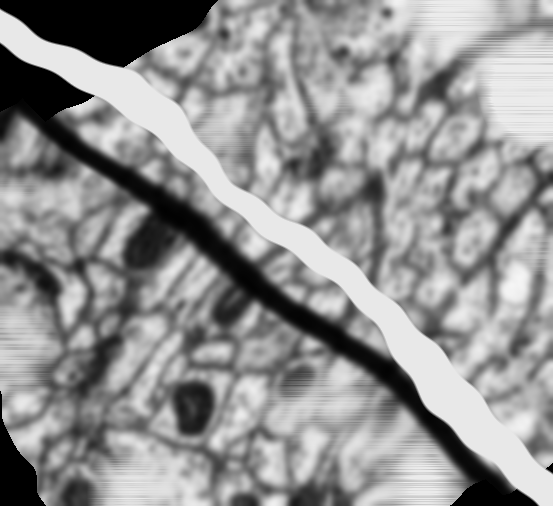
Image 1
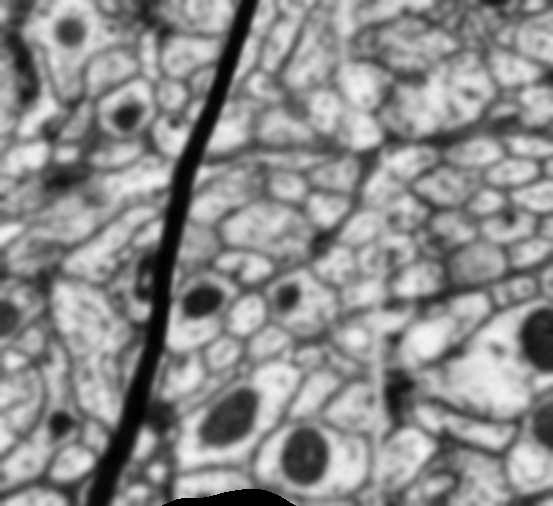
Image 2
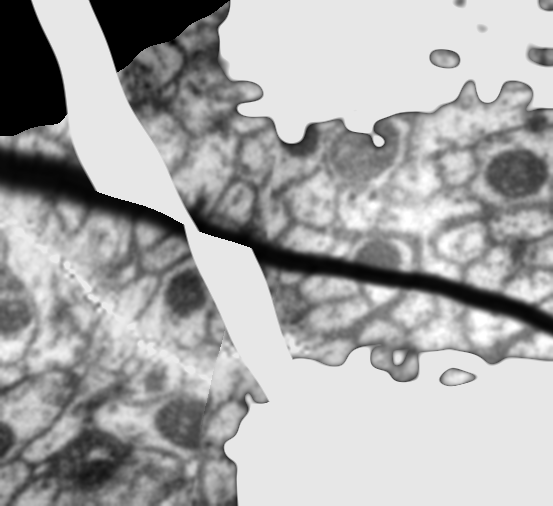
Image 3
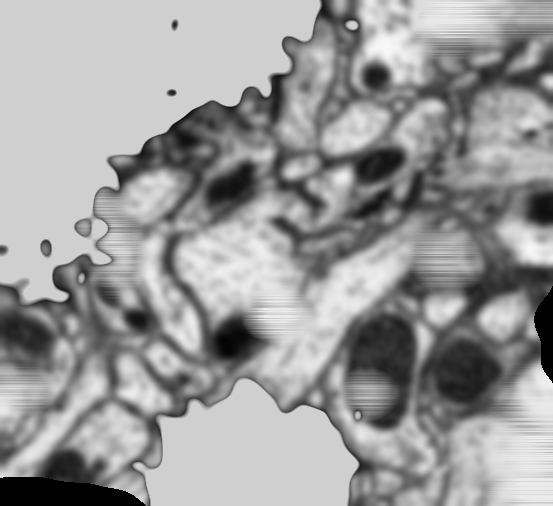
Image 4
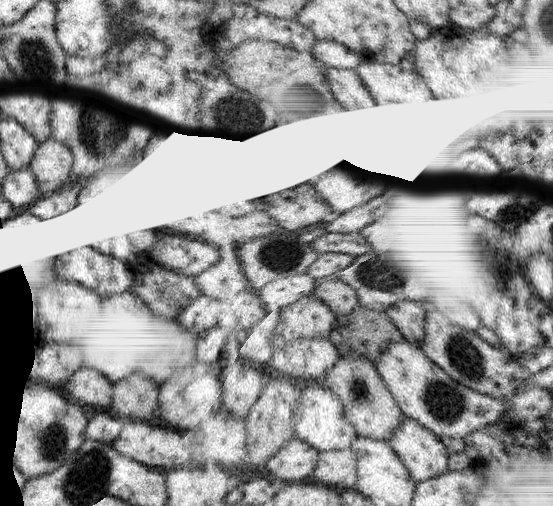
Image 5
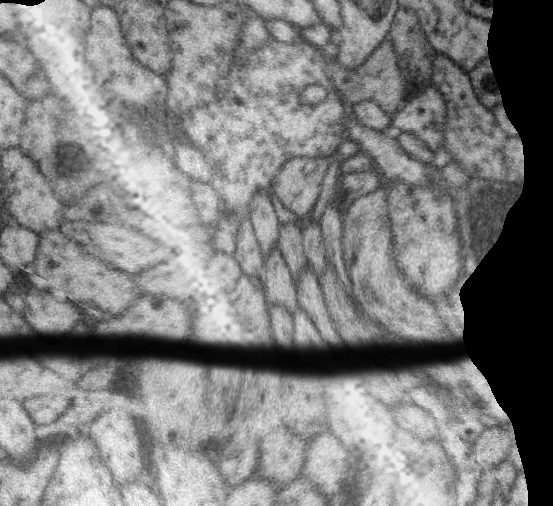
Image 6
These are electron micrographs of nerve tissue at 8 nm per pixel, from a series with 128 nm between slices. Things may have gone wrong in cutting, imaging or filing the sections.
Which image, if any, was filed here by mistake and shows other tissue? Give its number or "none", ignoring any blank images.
4

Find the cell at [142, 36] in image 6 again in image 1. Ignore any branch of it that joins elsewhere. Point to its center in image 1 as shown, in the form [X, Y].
[68, 500]

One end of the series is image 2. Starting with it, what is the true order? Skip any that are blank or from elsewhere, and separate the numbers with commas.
2, 1, 5, 3, 6

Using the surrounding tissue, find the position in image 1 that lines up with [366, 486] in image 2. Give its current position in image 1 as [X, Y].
[534, 430]

